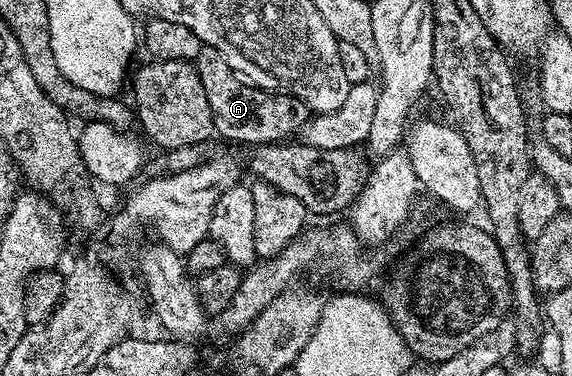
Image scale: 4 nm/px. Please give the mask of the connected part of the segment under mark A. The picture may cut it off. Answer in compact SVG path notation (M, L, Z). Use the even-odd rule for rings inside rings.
M202 46L195 61L199 82L203 82L203 90L207 90L207 102L211 102L213 115L213 131L225 140L234 140L237 144L275 144L288 141L302 131L311 119L309 108L294 96L286 96L276 92L267 92L250 84L233 71L219 54L219 50Z

